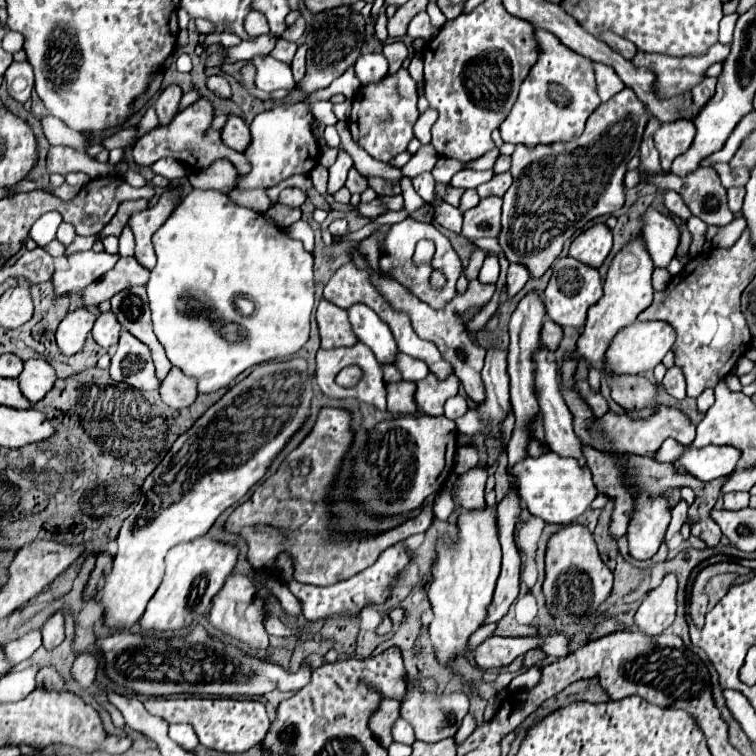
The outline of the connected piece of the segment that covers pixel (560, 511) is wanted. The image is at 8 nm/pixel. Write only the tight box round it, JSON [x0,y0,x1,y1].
[509,452,597,526]

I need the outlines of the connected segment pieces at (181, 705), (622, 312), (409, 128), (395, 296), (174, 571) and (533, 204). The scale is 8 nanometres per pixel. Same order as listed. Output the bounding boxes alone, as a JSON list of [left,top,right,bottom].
[[143,696,269,754],[577,234,655,370],[347,68,419,162],[349,245,495,404],[141,536,239,630],[497,88,647,278]]

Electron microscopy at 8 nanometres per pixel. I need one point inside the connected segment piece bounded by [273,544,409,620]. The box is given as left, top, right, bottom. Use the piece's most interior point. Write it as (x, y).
(373, 584)

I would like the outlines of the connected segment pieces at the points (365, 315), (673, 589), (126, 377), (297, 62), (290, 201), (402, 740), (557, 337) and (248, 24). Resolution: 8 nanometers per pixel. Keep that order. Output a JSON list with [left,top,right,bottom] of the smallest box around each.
[[347,304,399,366],[635,574,677,636],[109,332,157,390],[291,46,307,82],[279,188,307,206],[391,718,415,746],[539,320,563,352],[245,12,269,36]]

